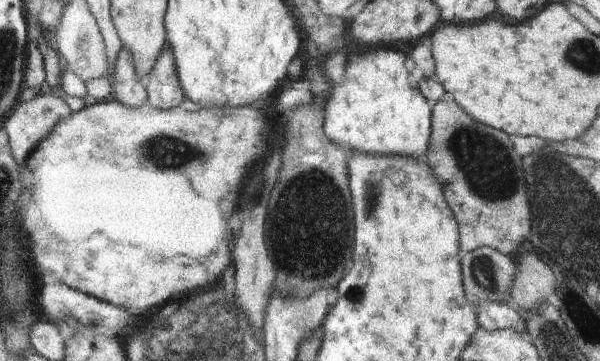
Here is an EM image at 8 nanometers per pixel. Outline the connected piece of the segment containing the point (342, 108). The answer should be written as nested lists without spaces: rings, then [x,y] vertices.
[[[378,47],[366,53],[352,53],[344,67],[344,81],[333,85],[324,101],[324,128],[332,143],[344,147],[347,151],[362,153],[380,153],[380,155],[404,155],[404,157],[424,157],[431,146],[430,103],[424,99],[419,89],[410,87],[410,73],[404,63],[406,55],[398,49]]]

